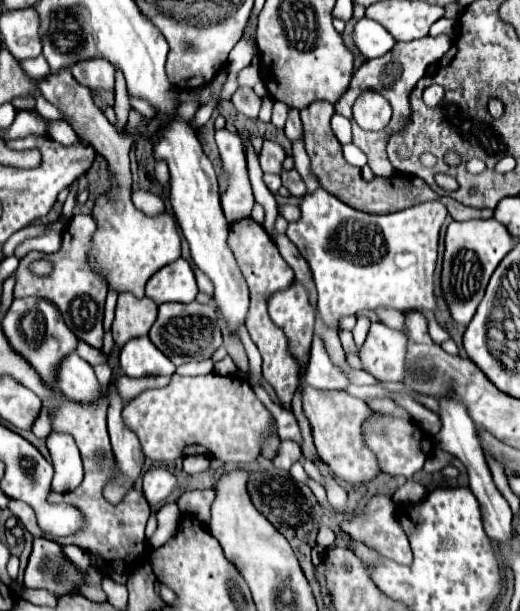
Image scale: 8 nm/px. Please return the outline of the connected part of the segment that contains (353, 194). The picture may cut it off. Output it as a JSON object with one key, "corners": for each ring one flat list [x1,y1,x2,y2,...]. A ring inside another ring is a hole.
{"corners":[[315,101,300,111,300,118,304,128,305,150,311,158,311,174,317,176,323,190,337,196,341,202,345,202,351,208,357,208,361,212,389,214,389,212,397,212,397,210,407,208,407,206,417,206,417,204,427,202,427,200,439,200,447,206,453,220,473,220,473,218,491,218,493,216,493,210,469,208,451,196,439,196,437,192,433,192,427,186,427,182,423,182,421,178,415,178,415,176,409,176,409,186,397,184,397,182,393,182,393,178,375,178,375,180,367,182,361,176,361,168,347,164,343,158,341,144,335,138,330,126,331,117,334,114,333,104,327,101]]}

